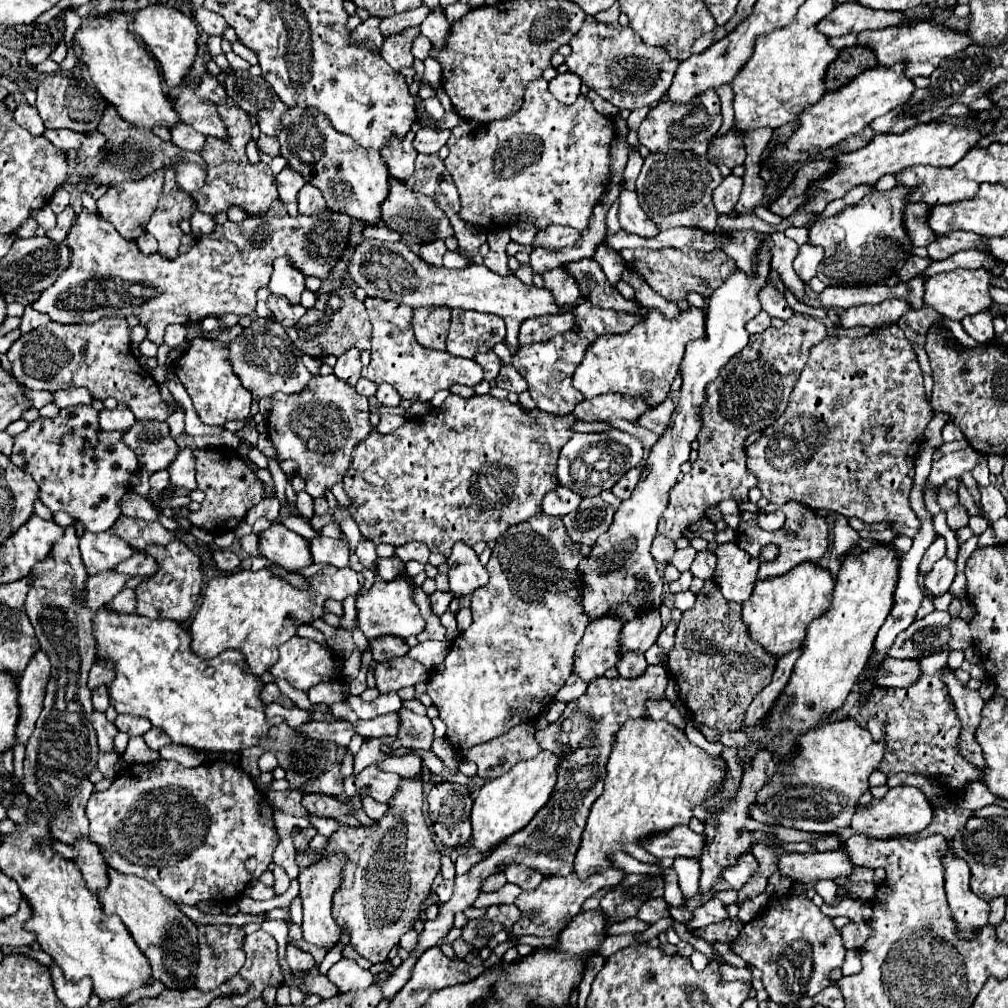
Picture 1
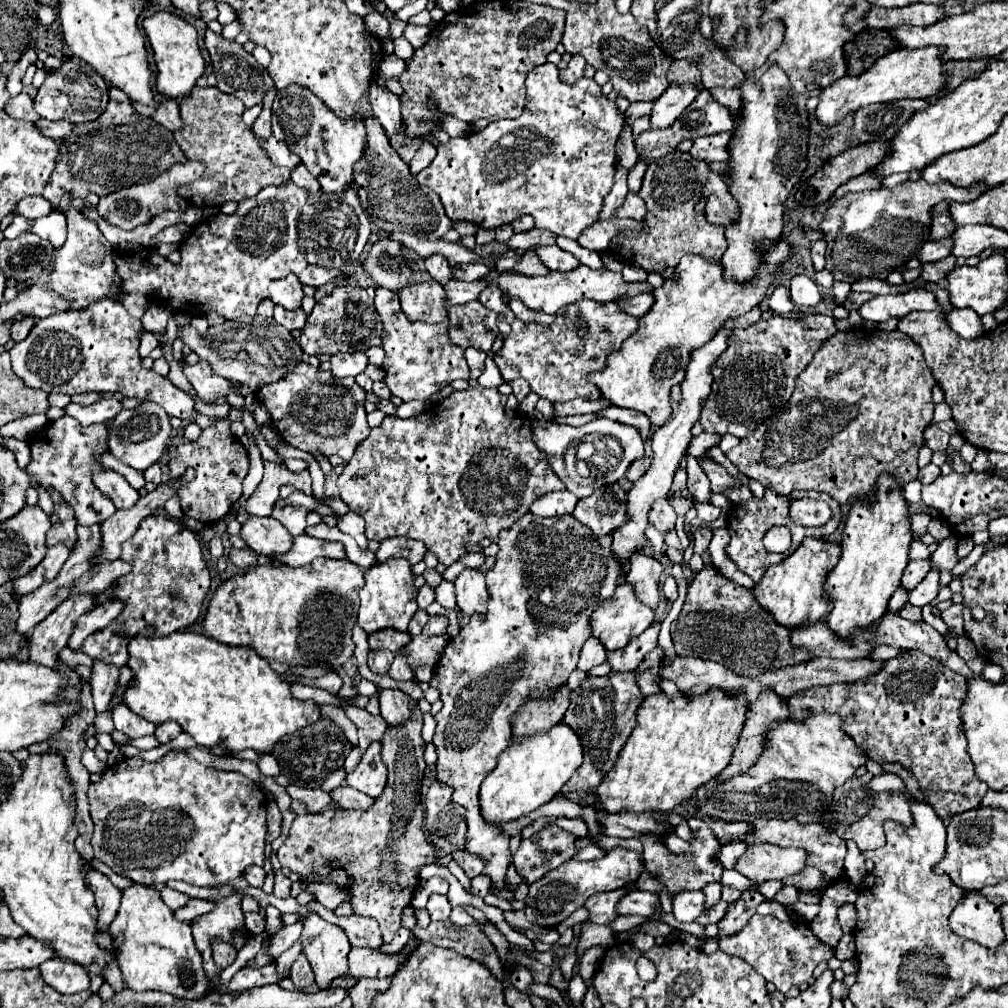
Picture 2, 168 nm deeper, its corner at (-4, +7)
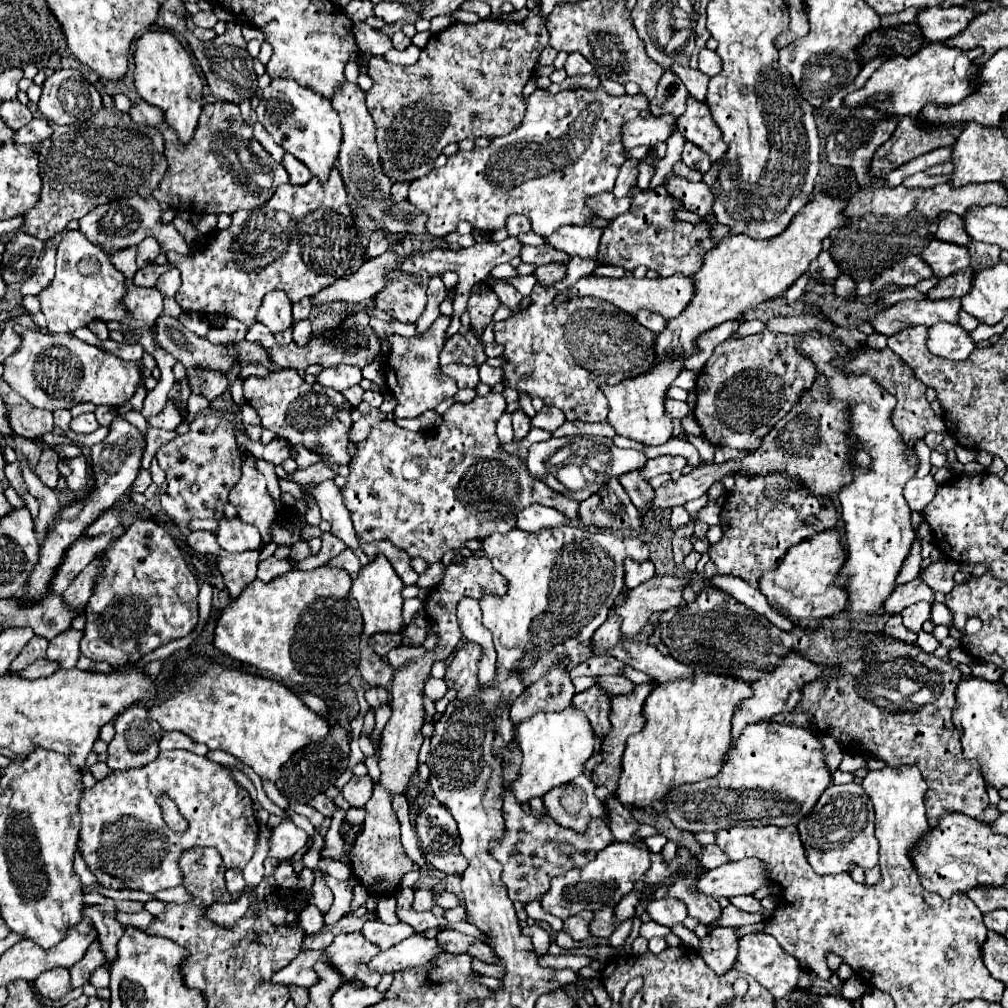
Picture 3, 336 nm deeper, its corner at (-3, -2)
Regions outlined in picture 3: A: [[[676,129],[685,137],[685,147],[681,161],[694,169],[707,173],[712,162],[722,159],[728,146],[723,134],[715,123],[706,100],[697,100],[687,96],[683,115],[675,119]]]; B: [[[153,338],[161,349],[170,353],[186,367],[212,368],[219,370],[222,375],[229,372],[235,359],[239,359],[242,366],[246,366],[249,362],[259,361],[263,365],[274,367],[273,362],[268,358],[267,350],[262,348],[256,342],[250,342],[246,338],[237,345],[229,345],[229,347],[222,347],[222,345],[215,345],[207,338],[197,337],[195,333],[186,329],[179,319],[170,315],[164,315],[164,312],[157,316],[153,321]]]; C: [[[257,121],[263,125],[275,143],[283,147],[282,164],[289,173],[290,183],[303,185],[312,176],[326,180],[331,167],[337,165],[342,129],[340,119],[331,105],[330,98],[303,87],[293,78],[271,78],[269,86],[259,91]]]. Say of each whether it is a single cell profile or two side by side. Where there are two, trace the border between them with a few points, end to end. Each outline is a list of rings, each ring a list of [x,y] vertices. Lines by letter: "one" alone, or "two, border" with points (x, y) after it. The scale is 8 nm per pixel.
A: two, border (686, 141), (689, 140), (696, 144), (709, 157), (711, 162)
B: one
C: two, border (286, 152), (290, 152), (298, 158), (312, 175)

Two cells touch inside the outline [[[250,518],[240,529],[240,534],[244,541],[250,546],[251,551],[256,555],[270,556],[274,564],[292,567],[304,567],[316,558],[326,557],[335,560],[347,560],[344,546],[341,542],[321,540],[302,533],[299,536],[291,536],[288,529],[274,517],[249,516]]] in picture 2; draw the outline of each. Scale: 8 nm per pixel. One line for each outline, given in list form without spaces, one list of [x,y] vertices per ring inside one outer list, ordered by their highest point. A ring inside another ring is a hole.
[[[249,516],[240,529],[244,541],[256,555],[281,556],[287,554],[294,544],[294,537],[274,517]]]
[[[305,533],[294,537],[292,549],[287,554],[273,556],[272,559],[277,565],[304,567],[320,557],[347,560],[347,554],[341,542],[321,540]]]

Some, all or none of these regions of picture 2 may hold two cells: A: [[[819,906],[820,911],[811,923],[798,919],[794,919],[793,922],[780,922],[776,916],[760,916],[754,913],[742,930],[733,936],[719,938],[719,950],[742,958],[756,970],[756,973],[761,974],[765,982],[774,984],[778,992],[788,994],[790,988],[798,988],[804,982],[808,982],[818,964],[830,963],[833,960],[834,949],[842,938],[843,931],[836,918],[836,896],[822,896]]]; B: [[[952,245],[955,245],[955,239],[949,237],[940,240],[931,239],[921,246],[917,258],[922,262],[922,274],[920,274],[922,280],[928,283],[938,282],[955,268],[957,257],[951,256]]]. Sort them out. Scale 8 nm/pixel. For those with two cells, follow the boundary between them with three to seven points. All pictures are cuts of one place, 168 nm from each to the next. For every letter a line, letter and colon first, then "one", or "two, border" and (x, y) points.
A: two, border (810, 923), (811, 929), (823, 941), (834, 948)
B: two, border (950, 255), (938, 260), (925, 262), (922, 265)

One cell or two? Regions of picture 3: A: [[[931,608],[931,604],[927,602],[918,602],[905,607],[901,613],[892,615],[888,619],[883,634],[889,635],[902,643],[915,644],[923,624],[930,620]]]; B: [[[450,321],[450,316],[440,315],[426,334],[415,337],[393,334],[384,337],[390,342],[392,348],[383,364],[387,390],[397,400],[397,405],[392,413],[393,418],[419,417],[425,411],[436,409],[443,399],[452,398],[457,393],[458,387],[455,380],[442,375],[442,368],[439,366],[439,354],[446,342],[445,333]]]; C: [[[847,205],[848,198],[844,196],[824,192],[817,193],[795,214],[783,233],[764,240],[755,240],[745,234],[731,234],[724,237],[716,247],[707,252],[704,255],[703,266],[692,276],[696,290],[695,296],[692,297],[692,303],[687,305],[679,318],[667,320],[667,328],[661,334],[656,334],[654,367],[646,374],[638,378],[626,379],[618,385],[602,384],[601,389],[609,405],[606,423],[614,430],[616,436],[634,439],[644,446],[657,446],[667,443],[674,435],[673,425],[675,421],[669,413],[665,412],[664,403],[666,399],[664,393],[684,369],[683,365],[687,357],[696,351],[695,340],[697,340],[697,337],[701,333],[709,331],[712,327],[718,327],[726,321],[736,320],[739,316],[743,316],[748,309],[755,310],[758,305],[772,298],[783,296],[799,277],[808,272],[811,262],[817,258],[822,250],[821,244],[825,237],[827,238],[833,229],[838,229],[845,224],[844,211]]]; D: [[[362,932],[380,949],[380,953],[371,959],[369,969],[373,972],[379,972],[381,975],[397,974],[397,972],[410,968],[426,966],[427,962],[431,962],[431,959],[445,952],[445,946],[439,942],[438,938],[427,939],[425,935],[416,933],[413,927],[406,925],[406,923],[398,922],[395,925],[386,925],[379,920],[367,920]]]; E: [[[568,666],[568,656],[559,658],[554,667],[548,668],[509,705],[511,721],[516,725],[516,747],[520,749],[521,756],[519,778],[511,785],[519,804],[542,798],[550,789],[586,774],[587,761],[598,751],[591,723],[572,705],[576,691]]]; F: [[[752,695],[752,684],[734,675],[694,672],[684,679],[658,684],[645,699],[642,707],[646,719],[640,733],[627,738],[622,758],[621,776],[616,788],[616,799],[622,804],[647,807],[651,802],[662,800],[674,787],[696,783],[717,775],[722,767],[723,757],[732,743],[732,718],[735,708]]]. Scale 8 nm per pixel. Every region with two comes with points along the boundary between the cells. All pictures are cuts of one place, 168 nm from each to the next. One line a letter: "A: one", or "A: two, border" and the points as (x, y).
A: two, border (900, 613), (901, 622), (909, 630), (917, 634)
B: one
C: one
D: two, border (415, 932), (397, 942), (380, 951)
E: two, border (571, 704), (569, 703), (557, 711), (539, 710), (526, 717), (516, 726)
F: one

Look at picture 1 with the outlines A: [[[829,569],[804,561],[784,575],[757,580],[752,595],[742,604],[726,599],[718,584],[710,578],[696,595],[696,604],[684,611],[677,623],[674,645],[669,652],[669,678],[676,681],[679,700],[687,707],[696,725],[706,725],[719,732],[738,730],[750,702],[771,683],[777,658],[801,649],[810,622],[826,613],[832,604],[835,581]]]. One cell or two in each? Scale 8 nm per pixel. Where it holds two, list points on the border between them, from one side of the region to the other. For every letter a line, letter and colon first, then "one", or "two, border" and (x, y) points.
A: two, border (741, 604), (741, 619), (747, 628), (748, 634), (776, 658)

